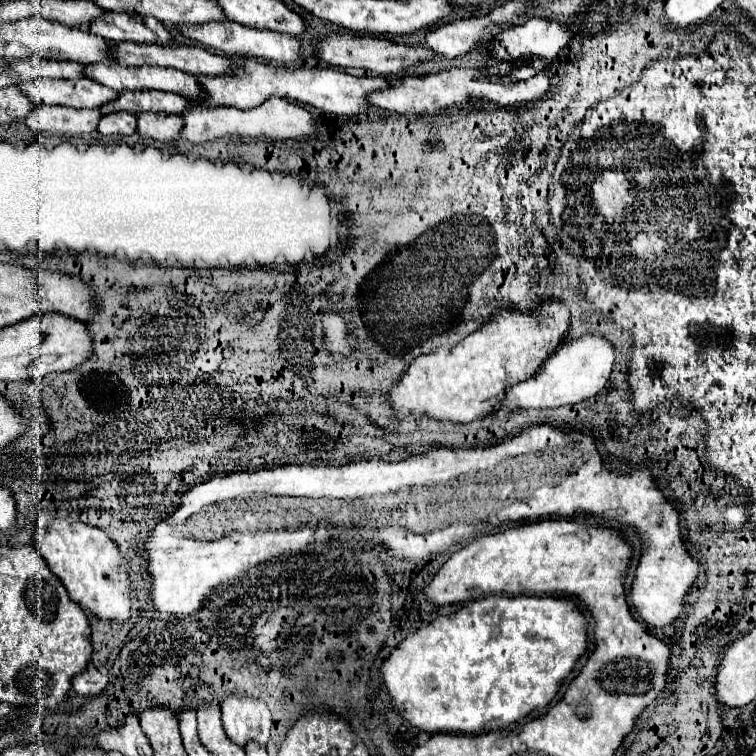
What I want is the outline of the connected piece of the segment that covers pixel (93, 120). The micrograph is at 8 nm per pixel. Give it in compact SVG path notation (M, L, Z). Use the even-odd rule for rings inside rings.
M35 107L25 123L33 131L43 133L61 133L61 135L81 135L97 129L101 119L99 109L71 109L71 107Z

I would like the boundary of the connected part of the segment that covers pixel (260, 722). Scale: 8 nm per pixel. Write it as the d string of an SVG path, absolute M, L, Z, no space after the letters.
M231 695L221 705L221 721L227 737L245 747L247 743L259 743L259 747L267 747L269 729L271 729L271 713L261 699Z

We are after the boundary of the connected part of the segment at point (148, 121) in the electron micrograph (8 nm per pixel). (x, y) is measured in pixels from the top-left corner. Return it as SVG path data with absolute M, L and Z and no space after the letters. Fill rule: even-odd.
M141 113L137 133L143 139L155 141L173 141L183 127L181 115L165 115L165 113Z

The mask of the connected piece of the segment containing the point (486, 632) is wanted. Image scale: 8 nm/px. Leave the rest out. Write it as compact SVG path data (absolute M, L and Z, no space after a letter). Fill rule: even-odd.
M489 595L483 599L475 599L469 601L467 605L463 605L459 611L455 611L451 617L437 617L433 619L429 625L415 629L411 635L407 635L399 645L395 645L391 649L391 653L383 659L381 667L379 667L379 675L387 687L389 699L395 705L397 715L409 723L411 727L425 731L425 733L469 733L469 735L477 735L477 733L485 733L485 731L495 731L499 727L511 725L523 717L527 717L533 709L541 709L545 707L557 693L559 683L569 675L569 671L573 669L575 661L583 655L587 645L587 625L585 619L581 615L581 611L577 609L577 605L573 601L567 599L557 599L557 597L531 597L531 595L517 595L517 597L507 597L507 595Z

